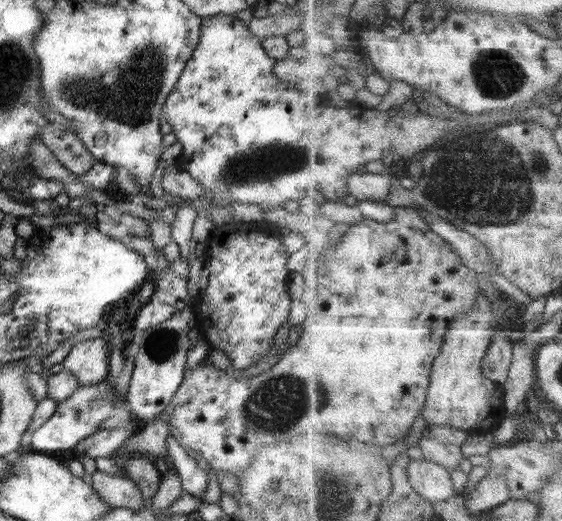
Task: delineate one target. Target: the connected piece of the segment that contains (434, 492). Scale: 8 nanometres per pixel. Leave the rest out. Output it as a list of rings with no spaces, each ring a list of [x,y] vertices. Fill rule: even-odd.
[[[426,457],[422,460],[412,459],[408,465],[408,472],[420,495],[435,505],[450,501],[459,493],[454,487],[452,471]]]

